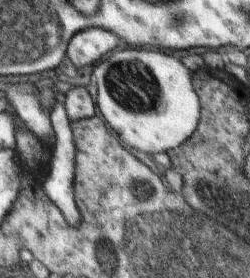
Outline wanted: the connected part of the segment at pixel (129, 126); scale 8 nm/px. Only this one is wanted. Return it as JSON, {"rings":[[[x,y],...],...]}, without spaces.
{"rings":[[[153,48],[121,49],[115,51],[109,59],[97,63],[93,77],[97,81],[97,107],[108,121],[109,127],[121,137],[121,142],[125,143],[125,146],[133,147],[147,155],[169,153],[176,149],[177,145],[183,145],[183,141],[187,141],[197,130],[203,106],[191,85],[191,73],[173,55]]]}

